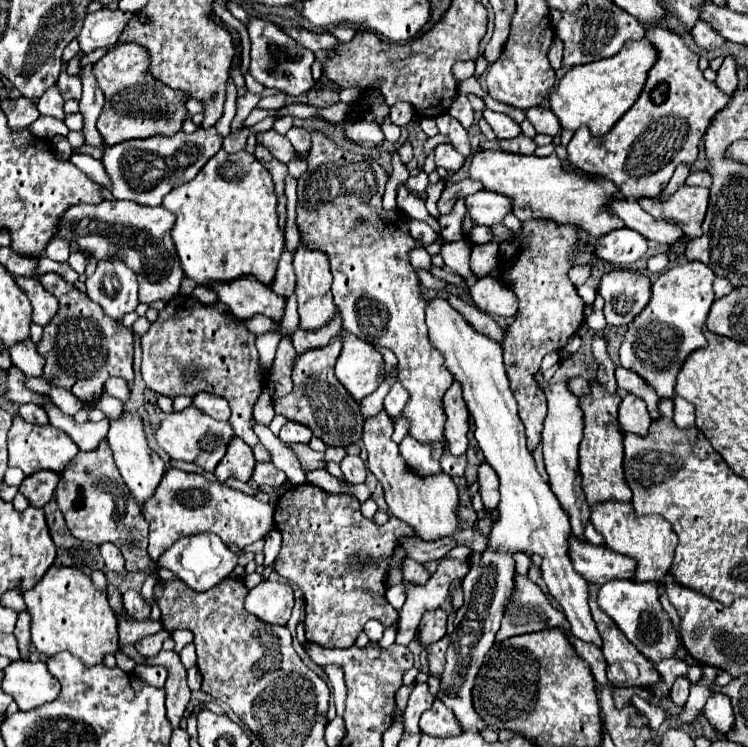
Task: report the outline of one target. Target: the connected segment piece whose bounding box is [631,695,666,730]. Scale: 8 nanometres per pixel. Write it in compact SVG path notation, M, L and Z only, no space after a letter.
M637 695L631 698L631 702L648 718L652 729L657 730L661 723L664 722L666 712L663 708L653 706Z

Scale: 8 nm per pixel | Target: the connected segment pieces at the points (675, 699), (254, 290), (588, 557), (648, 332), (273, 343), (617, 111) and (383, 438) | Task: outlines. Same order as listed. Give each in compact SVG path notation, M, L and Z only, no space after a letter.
M677 678L675 684L673 684L673 690L671 690L671 702L675 706L683 706L689 698L689 682L687 678Z
M244 276L235 282L213 284L211 286L219 294L219 302L227 304L231 314L237 318L253 318L263 314L271 320L281 320L285 314L285 298L277 296L271 288L263 286L255 278Z
M573 536L569 556L575 570L587 578L587 582L595 582L599 586L603 586L607 580L633 580L637 568L637 560L629 560L627 556L605 546L579 542Z
M685 262L669 268L653 282L649 304L625 330L619 362L623 368L639 374L659 398L675 396L675 380L687 356L707 346L703 326L715 300L713 278L715 274L701 262Z
M267 332L257 338L257 350L259 350L259 360L263 366L269 366L275 358L275 350L279 344L281 336L277 332Z
M647 38L639 42L625 42L625 46L613 58L581 64L567 70L555 86L555 92L549 96L551 110L567 130L575 132L579 126L589 126L595 136L607 134L613 124L635 104L655 62L657 48L649 44Z
M381 410L377 416L365 420L363 428L363 444L369 454L367 468L373 472L373 476L381 482L385 492L385 502L389 510L403 522L411 524L415 530L415 536L421 540L437 540L445 538L459 530L457 522L457 488L453 480L447 474L433 474L431 478L421 478L419 474L413 474L409 466L405 466L399 446L391 440L393 434L393 420L385 410Z

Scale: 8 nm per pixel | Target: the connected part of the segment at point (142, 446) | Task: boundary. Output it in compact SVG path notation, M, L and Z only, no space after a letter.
M123 412L119 418L109 420L107 440L109 440L115 464L117 464L119 472L121 472L125 484L129 486L129 490L135 496L137 504L143 504L145 500L149 500L155 494L155 488L157 488L157 484L159 484L159 480L161 480L161 476L165 472L165 464L159 458L159 454L153 452L147 446L147 436L145 436L145 430L143 430L141 416L133 414L133 412Z

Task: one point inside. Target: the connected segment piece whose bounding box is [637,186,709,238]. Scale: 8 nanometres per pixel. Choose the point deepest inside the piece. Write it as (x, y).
(686, 208)

